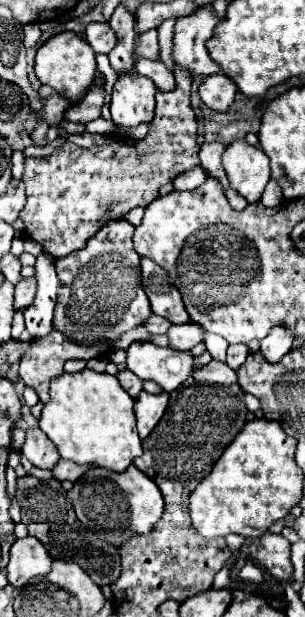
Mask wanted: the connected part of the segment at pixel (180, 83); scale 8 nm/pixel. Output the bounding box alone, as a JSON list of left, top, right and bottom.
[19,70,199,258]

